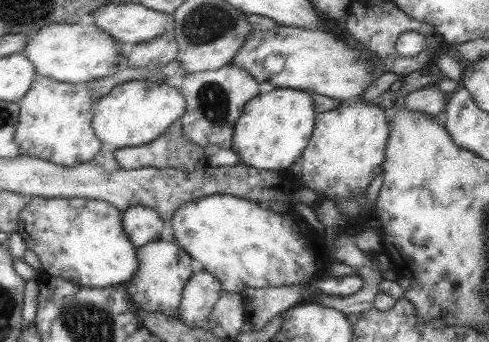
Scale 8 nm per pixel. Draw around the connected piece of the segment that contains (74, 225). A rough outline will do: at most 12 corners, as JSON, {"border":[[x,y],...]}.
{"border":[[31,198],[17,230],[41,270],[87,288],[137,272],[121,211]]}

